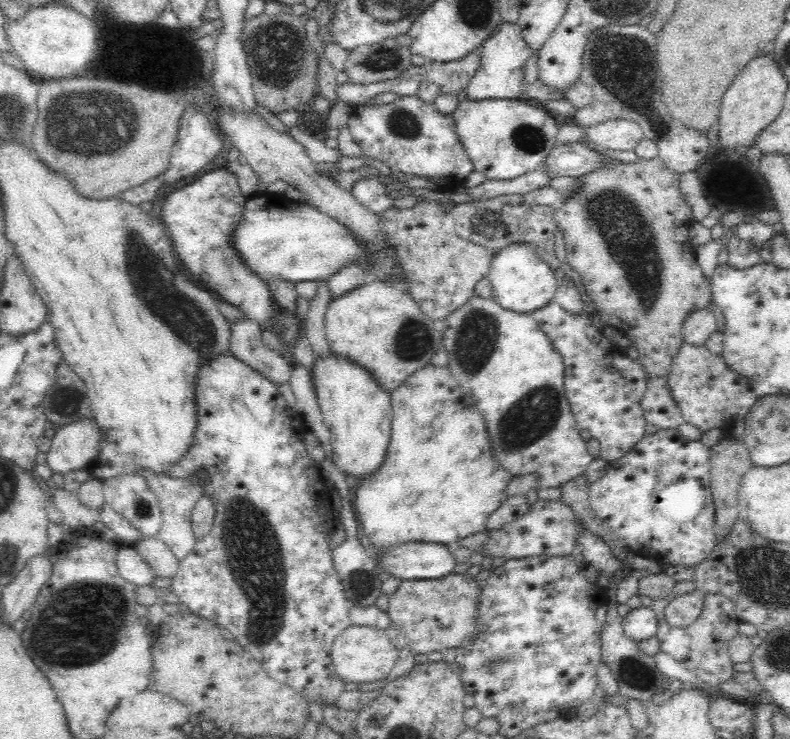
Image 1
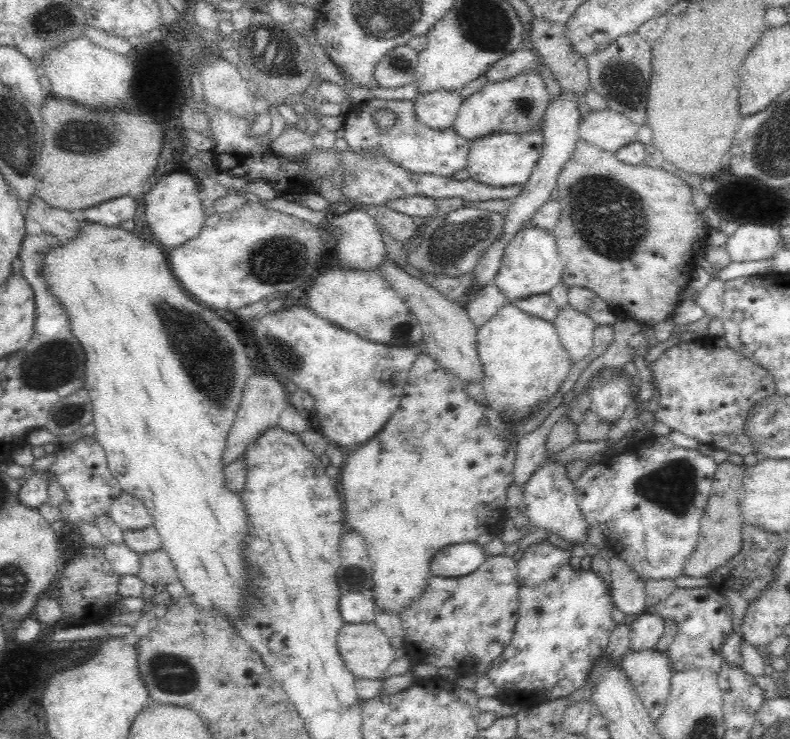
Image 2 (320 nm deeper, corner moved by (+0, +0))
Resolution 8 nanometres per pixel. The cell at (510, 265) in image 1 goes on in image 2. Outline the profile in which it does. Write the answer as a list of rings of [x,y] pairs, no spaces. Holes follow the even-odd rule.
[[[536,227],[520,229],[517,235],[505,246],[502,264],[495,276],[494,283],[510,300],[549,293],[560,284],[564,270],[556,239],[551,231]]]

